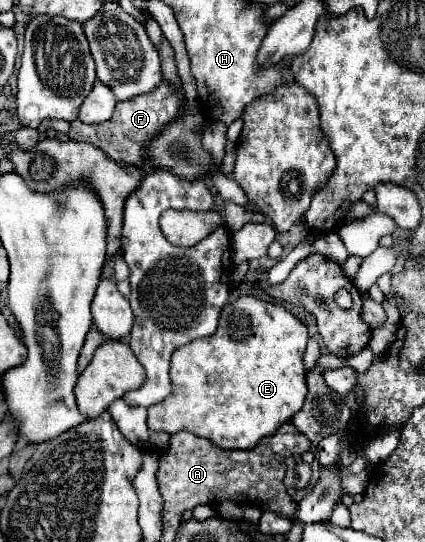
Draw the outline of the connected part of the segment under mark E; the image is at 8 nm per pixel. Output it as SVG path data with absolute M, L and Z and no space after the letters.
M242 296L236 302L226 304L214 336L194 340L174 352L170 368L174 390L166 400L148 408L148 428L168 434L186 430L208 438L224 450L254 448L264 436L272 436L282 424L290 422L304 404L308 392L304 368L306 342L306 326L282 306L262 302L254 296Z

